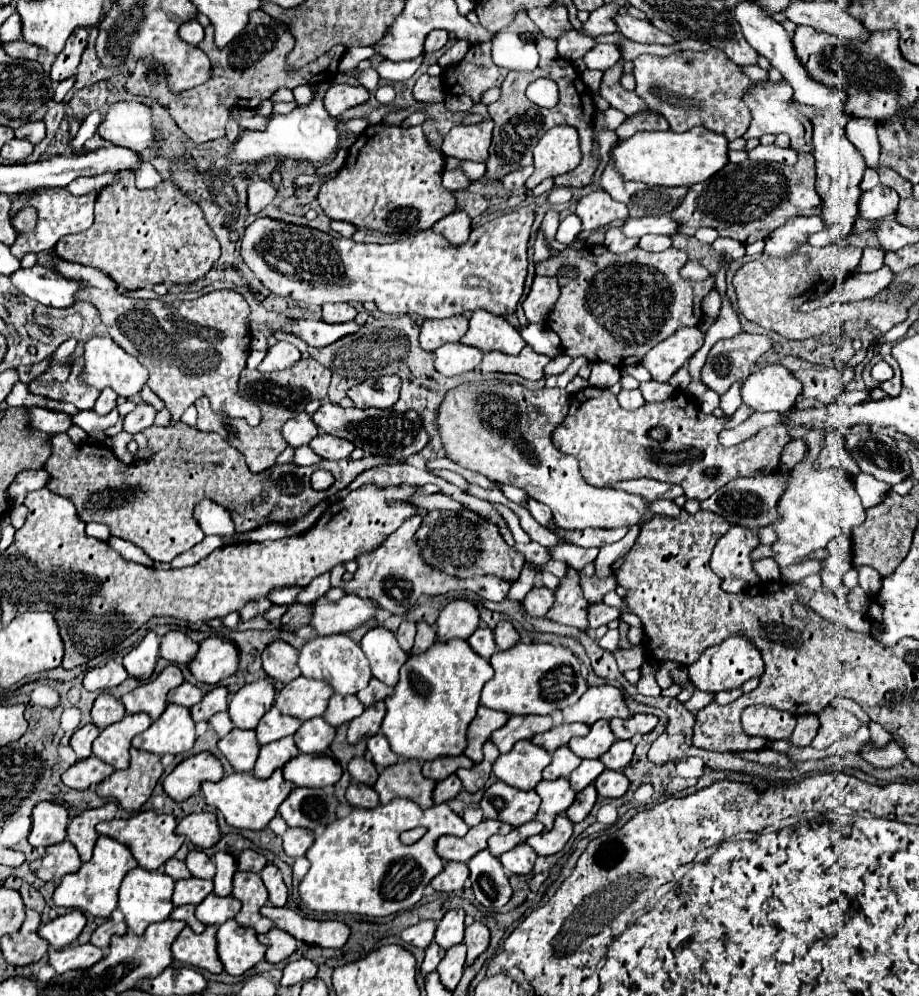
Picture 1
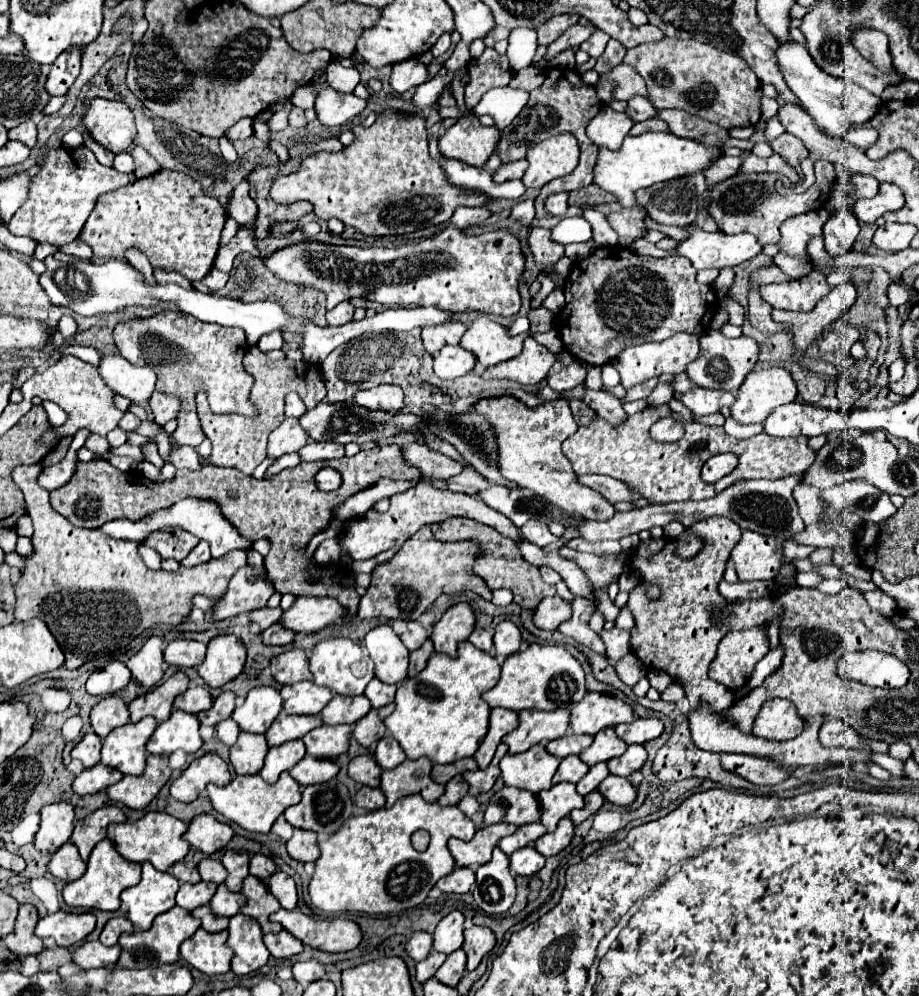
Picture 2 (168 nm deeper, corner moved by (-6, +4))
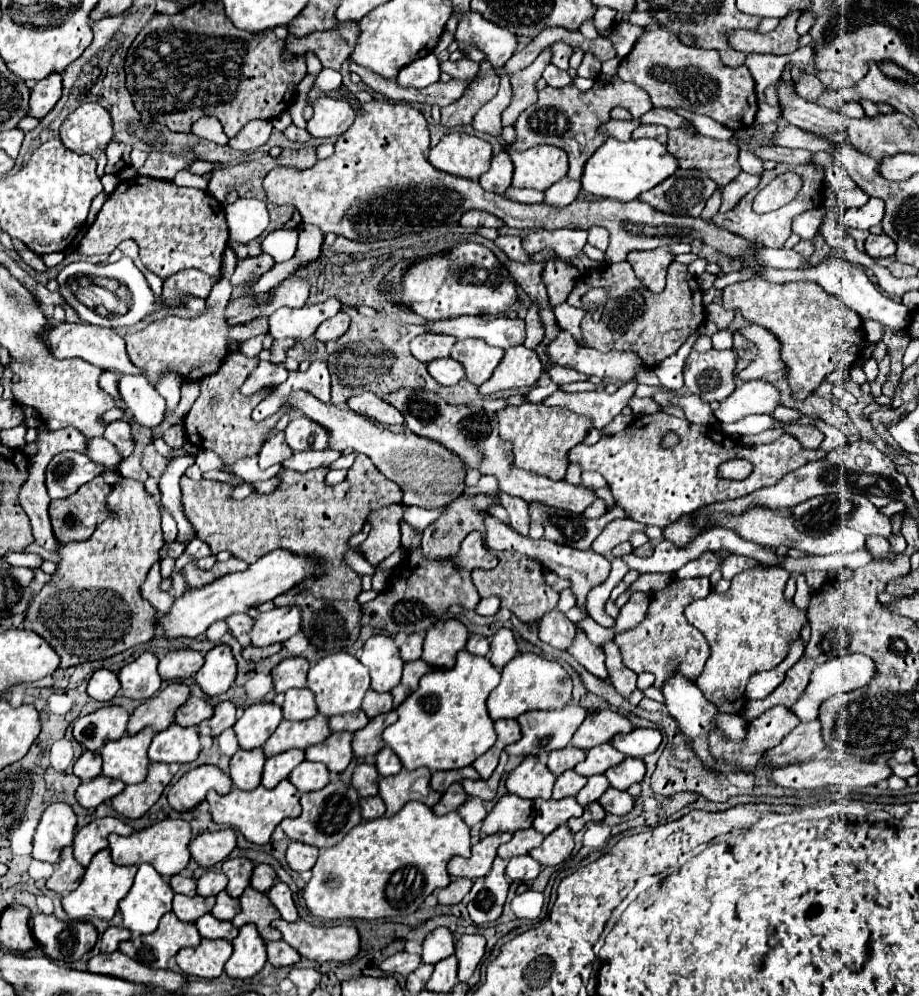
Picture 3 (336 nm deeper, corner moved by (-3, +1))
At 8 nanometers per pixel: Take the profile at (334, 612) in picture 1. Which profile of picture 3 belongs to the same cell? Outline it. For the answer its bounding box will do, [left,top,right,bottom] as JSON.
[249,607,301,647]

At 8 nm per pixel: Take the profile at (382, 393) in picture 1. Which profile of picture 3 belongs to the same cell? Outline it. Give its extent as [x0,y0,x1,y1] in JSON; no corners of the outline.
[347,393,401,425]

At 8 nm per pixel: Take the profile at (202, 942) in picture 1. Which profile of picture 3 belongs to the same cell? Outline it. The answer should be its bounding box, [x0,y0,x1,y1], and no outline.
[177,939,231,979]

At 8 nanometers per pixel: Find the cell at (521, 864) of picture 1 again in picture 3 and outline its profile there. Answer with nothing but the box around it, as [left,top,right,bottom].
[507,855,541,881]

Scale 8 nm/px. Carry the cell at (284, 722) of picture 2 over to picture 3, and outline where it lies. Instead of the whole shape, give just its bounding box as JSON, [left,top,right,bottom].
[263,715,331,757]

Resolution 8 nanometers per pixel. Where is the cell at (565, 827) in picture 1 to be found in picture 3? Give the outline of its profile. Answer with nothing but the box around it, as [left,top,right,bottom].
[529,825,573,867]

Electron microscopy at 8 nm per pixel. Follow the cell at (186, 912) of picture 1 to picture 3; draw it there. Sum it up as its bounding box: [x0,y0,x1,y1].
[195,913,237,941]

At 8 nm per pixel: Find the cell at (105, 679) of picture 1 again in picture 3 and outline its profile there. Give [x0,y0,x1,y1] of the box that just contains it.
[87,669,121,703]

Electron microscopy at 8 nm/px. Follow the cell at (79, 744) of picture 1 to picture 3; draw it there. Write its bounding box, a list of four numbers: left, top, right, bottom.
[73,751,101,781]

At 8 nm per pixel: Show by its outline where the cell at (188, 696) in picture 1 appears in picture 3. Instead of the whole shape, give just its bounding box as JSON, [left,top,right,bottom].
[175,695,213,725]

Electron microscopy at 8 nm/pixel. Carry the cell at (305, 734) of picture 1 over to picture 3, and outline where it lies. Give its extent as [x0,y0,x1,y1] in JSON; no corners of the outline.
[305,731,353,773]

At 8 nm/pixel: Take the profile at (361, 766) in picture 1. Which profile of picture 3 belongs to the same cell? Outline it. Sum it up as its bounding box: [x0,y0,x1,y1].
[353,763,379,797]

